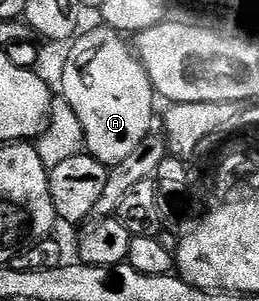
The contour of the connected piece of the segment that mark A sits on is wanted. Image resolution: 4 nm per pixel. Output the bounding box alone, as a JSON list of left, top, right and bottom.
[60,27,158,166]

